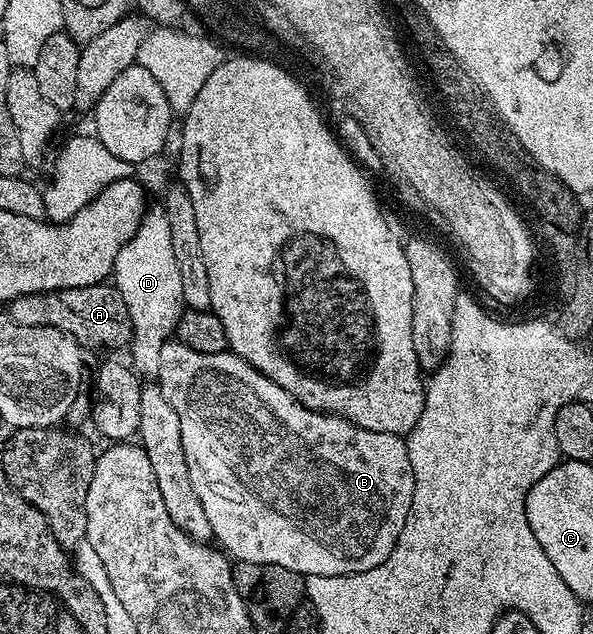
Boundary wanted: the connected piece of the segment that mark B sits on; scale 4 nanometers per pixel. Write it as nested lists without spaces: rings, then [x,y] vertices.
[[[169,339],[160,347],[160,367],[156,383],[162,388],[164,399],[172,403],[172,411],[176,411],[176,416],[180,419],[180,443],[184,443],[184,459],[188,459],[188,475],[192,478],[196,499],[200,499],[200,507],[204,507],[208,523],[212,523],[213,540],[219,541],[217,544],[235,562],[247,561],[288,567],[288,571],[296,571],[302,574],[303,578],[316,575],[348,575],[380,567],[380,563],[384,563],[386,557],[396,548],[396,539],[400,539],[400,531],[404,531],[404,523],[408,519],[414,494],[414,472],[412,463],[408,459],[405,436],[384,431],[368,431],[364,427],[353,425],[343,417],[312,411],[300,404],[292,395],[288,395],[288,391],[284,391],[280,383],[272,383],[268,375],[256,371],[256,367],[252,367],[235,353],[227,351],[208,355],[192,351],[192,347],[176,339]]]

